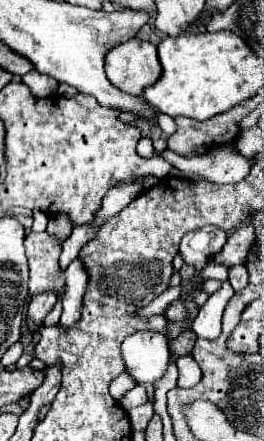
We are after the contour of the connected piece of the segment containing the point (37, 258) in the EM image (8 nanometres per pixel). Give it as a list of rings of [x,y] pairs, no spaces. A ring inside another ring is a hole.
[[[42,231],[26,235],[24,247],[30,265],[30,295],[38,295],[40,291],[56,291],[62,299],[66,285],[64,269],[60,269],[62,241],[48,231]]]

